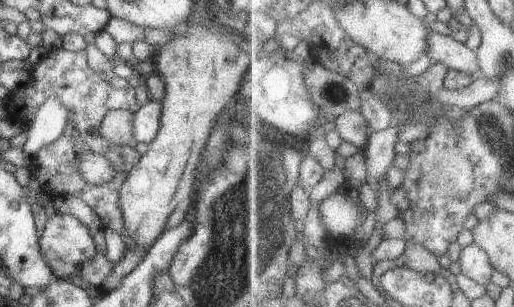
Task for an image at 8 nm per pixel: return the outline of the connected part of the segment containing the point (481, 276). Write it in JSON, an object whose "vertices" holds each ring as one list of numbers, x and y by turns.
{"vertices":[[472,243,463,248,459,260,463,273,479,284,490,285,494,281,496,267,486,249,482,249,477,243]]}

